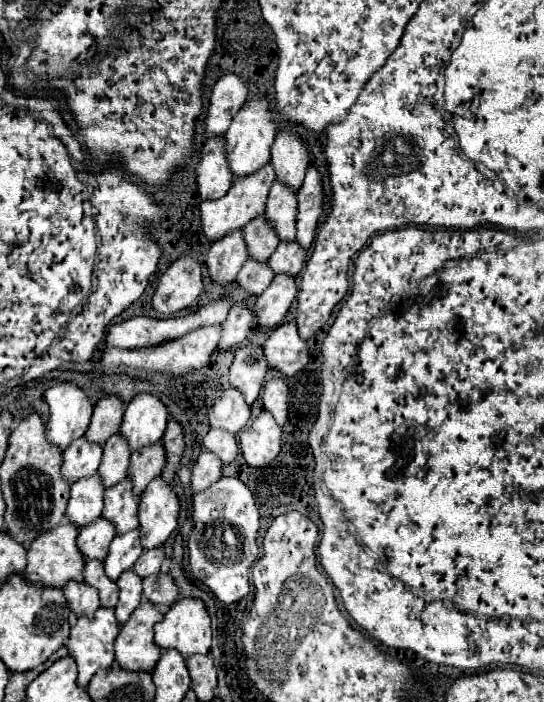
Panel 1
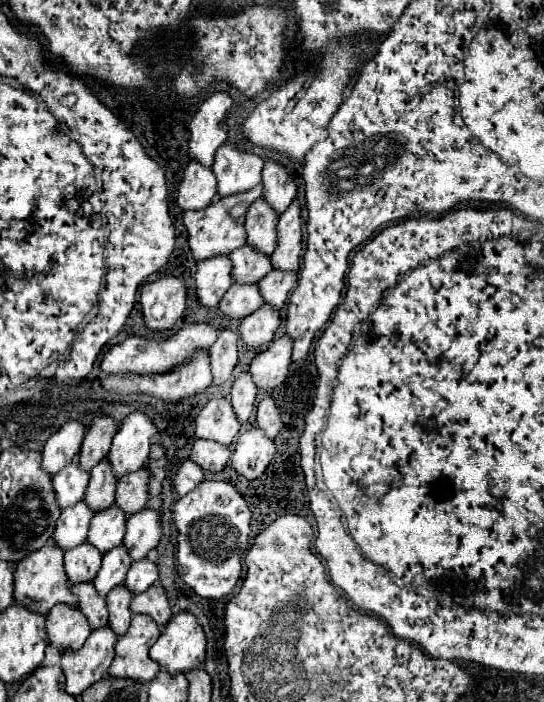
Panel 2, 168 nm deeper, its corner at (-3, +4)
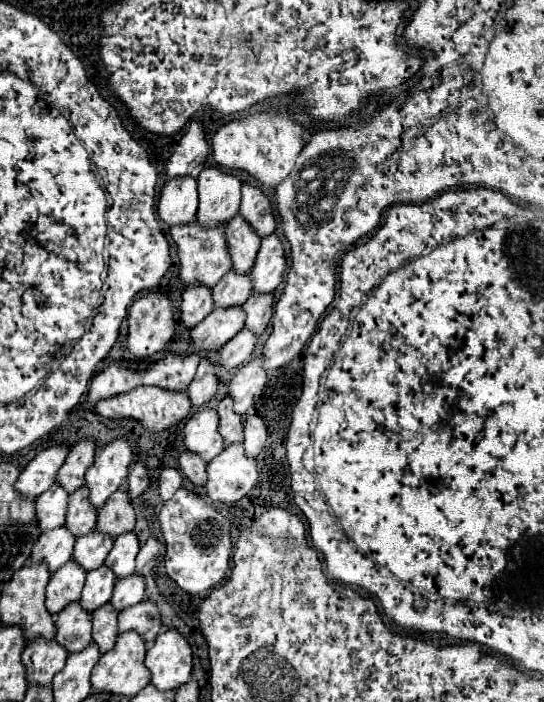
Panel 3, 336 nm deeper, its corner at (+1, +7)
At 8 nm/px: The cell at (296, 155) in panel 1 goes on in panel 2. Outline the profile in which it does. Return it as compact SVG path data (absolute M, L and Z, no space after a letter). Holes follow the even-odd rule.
M267 160L261 172L261 184L263 184L263 194L261 198L277 212L283 214L287 206L293 202L297 186L293 176L285 170L285 166L277 164L275 160Z

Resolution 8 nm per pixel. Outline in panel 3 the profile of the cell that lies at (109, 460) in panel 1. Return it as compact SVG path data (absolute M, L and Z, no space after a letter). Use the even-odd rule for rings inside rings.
M79 487L75 493L69 495L69 507L67 507L67 527L69 531L79 537L95 529L97 513L91 509L91 501L87 501L87 487Z

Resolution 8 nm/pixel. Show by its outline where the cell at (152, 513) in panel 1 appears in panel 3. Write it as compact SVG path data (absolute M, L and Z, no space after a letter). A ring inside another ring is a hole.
M135 531L123 533L123 535L115 537L115 545L113 545L111 553L107 555L105 563L113 569L113 573L117 577L125 577L125 575L135 573L137 553L139 553L139 539L137 539Z

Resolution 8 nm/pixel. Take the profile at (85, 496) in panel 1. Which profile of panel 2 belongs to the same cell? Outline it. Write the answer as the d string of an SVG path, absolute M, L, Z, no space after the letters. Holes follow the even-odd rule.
M79 502L71 508L65 508L57 520L57 528L51 536L51 540L65 552L85 542L89 532L93 512L87 508L87 504Z

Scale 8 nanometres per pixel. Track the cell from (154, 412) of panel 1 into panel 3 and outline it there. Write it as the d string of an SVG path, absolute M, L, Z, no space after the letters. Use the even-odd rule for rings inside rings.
M117 437L97 451L95 463L85 475L85 485L91 491L89 499L95 507L101 507L127 481L131 463L133 447L125 437Z

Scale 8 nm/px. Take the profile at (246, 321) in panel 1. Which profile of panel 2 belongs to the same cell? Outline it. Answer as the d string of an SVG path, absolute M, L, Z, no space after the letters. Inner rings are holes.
M219 330L217 342L211 346L211 374L213 384L225 384L237 366L237 346L239 336L233 330Z

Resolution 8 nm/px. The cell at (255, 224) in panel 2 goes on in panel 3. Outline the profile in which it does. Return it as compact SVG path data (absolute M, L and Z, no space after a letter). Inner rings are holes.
M235 215L227 225L227 245L233 257L233 269L237 273L247 273L255 265L261 237L255 237L255 233L251 233L251 225L247 225L243 217Z

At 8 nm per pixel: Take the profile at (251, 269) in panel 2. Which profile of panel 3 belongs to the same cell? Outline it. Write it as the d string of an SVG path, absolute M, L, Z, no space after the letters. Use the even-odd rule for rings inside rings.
M233 269L223 275L219 285L213 289L213 301L219 307L243 305L247 297L253 293L251 289L251 275L249 273L235 273Z

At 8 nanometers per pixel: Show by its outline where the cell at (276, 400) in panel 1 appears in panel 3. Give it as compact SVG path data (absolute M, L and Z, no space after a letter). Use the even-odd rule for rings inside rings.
M259 415L245 417L245 453L249 457L257 457L267 441L267 425Z

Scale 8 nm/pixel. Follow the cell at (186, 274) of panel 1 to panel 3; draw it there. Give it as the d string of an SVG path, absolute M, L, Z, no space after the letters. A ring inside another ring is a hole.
M161 291L141 293L129 307L127 347L135 359L151 357L165 349L175 333L173 303Z

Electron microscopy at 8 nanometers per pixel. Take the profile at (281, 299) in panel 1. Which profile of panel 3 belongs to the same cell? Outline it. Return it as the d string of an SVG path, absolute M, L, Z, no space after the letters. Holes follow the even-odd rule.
M243 327L231 341L227 341L227 345L223 345L219 363L225 369L233 369L233 367L239 367L239 365L251 361L251 355L253 355L257 343L259 343L259 335L251 333L251 329L247 329L247 327Z

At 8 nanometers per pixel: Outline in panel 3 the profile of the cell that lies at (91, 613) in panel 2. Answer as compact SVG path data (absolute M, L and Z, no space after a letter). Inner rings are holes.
M71 601L67 609L61 609L55 615L57 635L55 639L69 651L81 651L91 643L91 613L79 605L79 601Z

